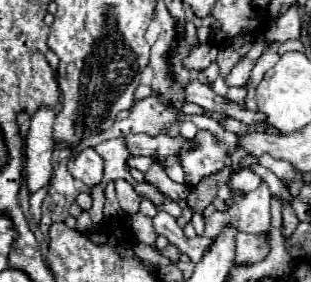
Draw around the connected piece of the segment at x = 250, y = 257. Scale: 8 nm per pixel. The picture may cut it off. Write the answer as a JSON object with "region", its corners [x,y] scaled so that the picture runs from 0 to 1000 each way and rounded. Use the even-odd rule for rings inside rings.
{"region":[[[765,823],[759,830],[759,915],[752,915],[752,929],[765,943],[810,943],[810,936],[849,922],[862,887],[868,887],[868,865],[862,865],[855,837]]]}

